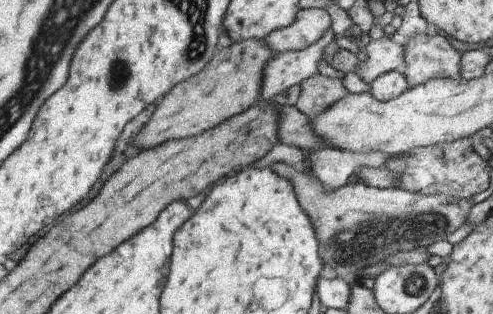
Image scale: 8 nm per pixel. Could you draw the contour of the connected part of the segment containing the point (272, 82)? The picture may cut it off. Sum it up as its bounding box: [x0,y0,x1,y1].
[262,30,334,100]

